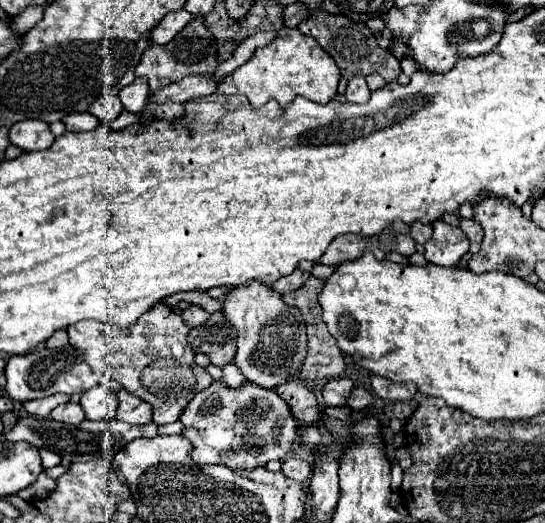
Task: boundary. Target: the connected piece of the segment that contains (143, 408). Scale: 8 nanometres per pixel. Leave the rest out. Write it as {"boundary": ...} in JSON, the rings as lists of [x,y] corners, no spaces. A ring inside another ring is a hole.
{"boundary":[[[120,389],[118,393],[120,405],[118,405],[118,413],[116,419],[132,423],[132,425],[144,425],[152,421],[152,407],[146,401],[140,401],[136,395],[128,393],[126,389]]]}

